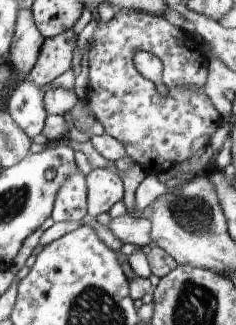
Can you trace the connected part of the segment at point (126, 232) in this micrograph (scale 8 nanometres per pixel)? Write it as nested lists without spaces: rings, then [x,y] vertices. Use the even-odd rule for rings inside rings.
[[[130,215],[114,217],[108,228],[114,233],[114,236],[124,242],[138,244],[138,246],[153,245],[152,243],[152,222],[146,218],[134,218]]]

